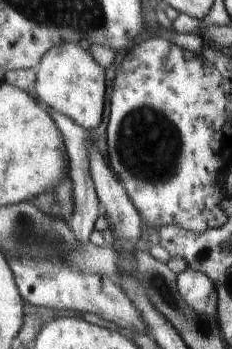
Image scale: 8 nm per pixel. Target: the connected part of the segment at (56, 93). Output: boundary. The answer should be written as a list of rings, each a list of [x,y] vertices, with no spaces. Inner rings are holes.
[[[61,43],[52,47],[40,62],[39,69],[36,70],[33,95],[51,112],[64,113],[86,130],[95,129],[103,121],[105,111],[105,70],[79,45]]]

